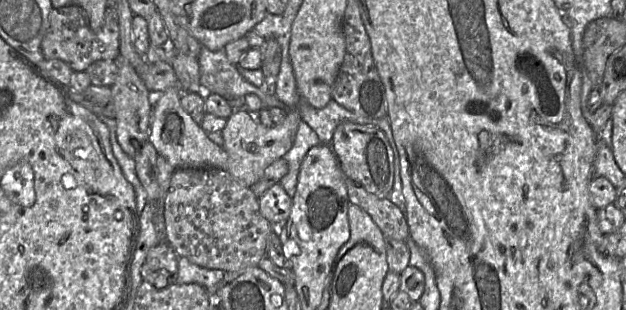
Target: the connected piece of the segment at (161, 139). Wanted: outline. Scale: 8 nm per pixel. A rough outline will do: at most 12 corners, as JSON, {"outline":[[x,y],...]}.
{"outline":[[154,97],[148,141],[176,169],[226,170],[226,151],[182,108]]}

